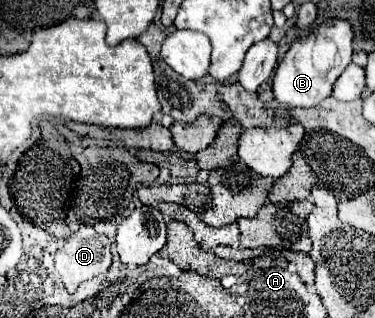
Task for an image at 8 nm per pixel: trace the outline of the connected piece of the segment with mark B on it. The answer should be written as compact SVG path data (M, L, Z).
M331 20L327 24L321 24L309 36L295 40L277 68L275 82L273 82L275 98L283 104L291 104L299 108L317 106L319 102L329 98L335 80L341 76L341 72L351 62L351 54L353 54L353 48L351 48L353 34L351 32L353 30L347 22Z

